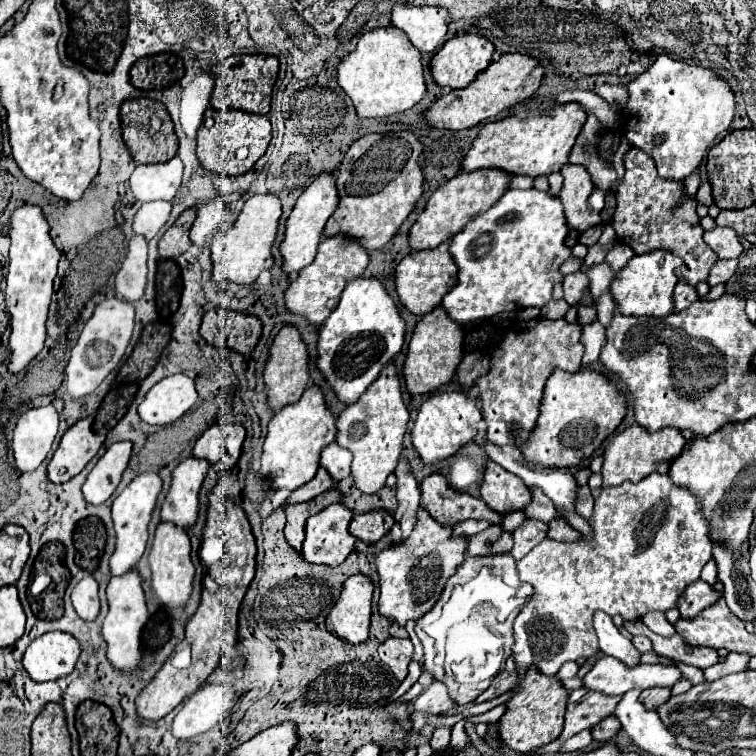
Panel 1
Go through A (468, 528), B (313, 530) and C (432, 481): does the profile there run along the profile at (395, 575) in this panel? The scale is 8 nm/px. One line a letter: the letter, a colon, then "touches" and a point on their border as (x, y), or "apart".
A: touches (457, 536)
B: apart
C: touches (435, 519)

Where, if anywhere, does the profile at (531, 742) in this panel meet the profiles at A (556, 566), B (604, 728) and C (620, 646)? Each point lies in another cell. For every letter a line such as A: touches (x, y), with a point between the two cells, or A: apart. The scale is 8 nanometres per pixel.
A: touches (528, 667)
B: apart
C: apart

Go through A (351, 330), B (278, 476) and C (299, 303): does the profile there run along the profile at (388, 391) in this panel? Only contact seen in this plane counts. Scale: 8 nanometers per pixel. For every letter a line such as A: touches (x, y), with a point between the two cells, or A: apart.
A: touches (371, 383)
B: touches (336, 428)
C: apart

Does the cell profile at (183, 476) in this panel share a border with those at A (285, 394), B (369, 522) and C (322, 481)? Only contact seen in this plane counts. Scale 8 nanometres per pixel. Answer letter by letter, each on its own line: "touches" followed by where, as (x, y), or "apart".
A: apart
B: apart
C: apart

